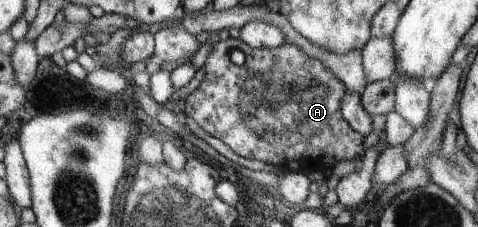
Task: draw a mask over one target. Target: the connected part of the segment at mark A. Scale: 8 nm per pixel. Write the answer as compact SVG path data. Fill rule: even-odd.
M240 38L219 41L205 61L205 77L184 103L184 113L204 132L223 141L241 157L257 159L290 172L330 171L338 163L363 159L364 139L342 115L342 98L348 88L329 67L312 59L301 47L283 43L275 48L254 49ZM241 49L246 55L242 66L230 60L230 51Z

